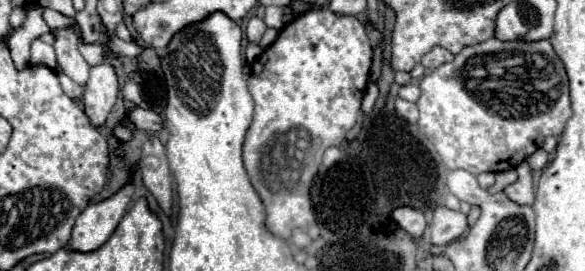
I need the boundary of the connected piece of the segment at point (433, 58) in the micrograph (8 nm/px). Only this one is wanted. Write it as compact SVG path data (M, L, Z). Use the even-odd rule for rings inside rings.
M435 47L435 49L431 49L431 51L421 59L421 65L423 65L425 69L435 69L435 67L439 67L439 65L451 61L451 59L453 59L453 53L449 53L447 49Z

